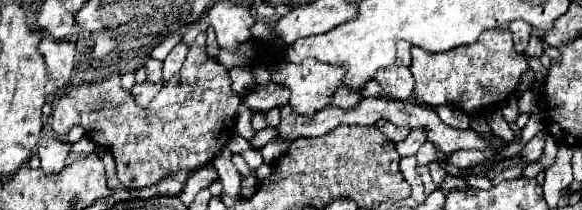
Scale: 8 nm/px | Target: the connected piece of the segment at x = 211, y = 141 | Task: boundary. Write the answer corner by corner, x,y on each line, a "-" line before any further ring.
205,33
197,35
193,45
189,47
189,53
181,71
175,73
167,83
163,83
163,89
159,91
159,95
145,109
125,107
125,105
135,105
135,103
133,103
131,93
121,89
119,81
121,81
119,75
111,75
109,79
101,83
81,85
61,95
51,113
51,127
59,135
67,135
73,125
85,127
87,137
113,155
117,163
117,177
127,189
151,187
179,171
185,171
185,169
195,171
195,169
205,167
227,147
231,135
235,133
235,113
241,103
241,97
231,89
229,69
221,65
217,59
207,55

